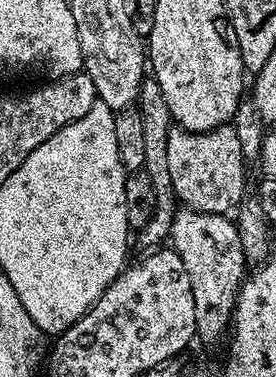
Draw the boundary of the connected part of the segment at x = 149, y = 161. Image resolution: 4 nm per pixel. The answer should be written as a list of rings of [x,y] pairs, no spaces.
[[[153,78],[143,80],[136,109],[143,118],[145,155],[143,169],[152,180],[152,186],[155,188],[155,210],[147,224],[136,232],[136,240],[146,247],[146,250],[154,250],[159,247],[169,237],[172,230],[172,222],[176,211],[176,197],[174,187],[172,186],[172,174],[168,174],[168,134],[172,127],[168,102],[164,98],[164,90],[160,90],[160,82]]]

